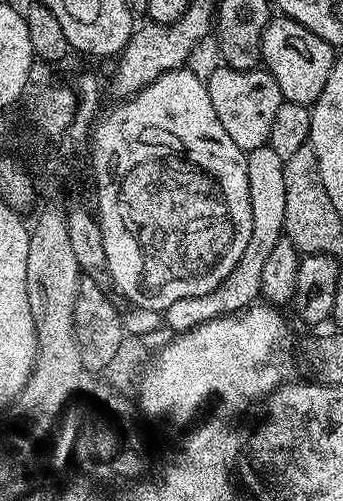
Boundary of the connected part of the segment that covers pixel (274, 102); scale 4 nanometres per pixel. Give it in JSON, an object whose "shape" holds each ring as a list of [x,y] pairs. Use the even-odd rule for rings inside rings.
{"shape":[[[262,67],[229,72],[225,68],[219,68],[212,70],[210,77],[205,78],[212,107],[216,107],[216,119],[224,123],[224,131],[228,131],[236,147],[249,151],[265,146],[270,140],[270,128],[272,119],[276,116],[276,107],[280,107],[283,102],[280,87],[276,87],[276,79],[272,79],[272,75]]]}

